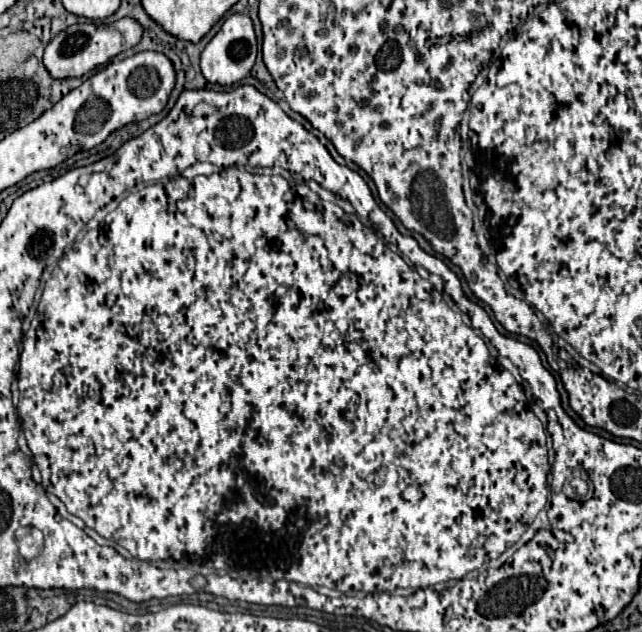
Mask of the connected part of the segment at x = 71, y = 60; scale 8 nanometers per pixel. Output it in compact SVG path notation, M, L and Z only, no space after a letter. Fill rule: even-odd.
M123 17L111 25L95 25L95 23L77 23L61 31L47 47L43 55L43 63L51 77L65 79L65 77L83 77L85 73L93 71L99 65L105 65L115 55L119 55L125 49L135 47L141 41L143 27L133 17Z

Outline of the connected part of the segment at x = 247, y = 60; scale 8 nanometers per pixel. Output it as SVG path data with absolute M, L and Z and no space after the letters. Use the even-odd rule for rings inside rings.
M235 13L225 19L217 35L207 43L207 47L201 53L201 71L209 83L219 85L235 85L241 79L245 79L255 65L257 57L257 37L253 29L253 21L247 13Z

